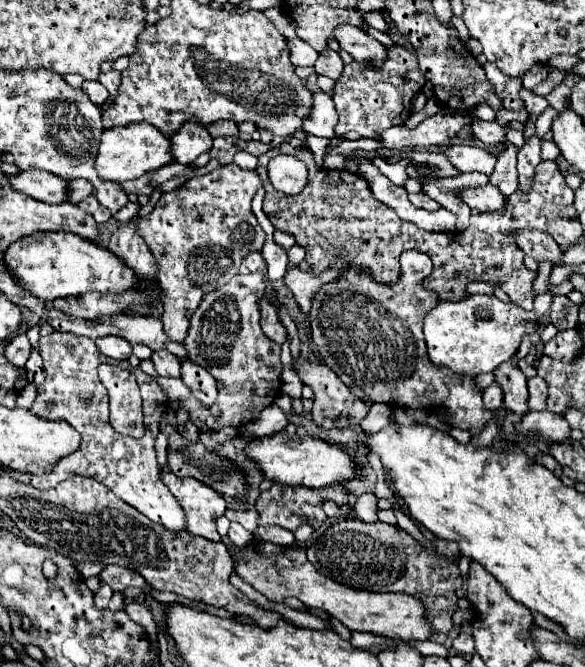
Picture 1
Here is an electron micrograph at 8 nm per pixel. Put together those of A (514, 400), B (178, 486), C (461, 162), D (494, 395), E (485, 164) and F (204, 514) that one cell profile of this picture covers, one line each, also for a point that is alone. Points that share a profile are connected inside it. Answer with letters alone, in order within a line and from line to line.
A
B F
C E
D

